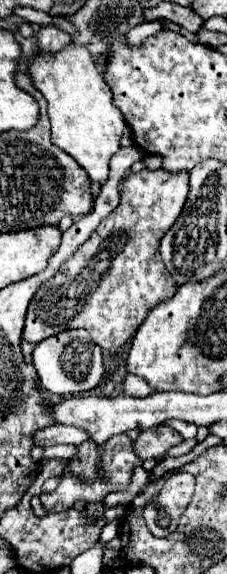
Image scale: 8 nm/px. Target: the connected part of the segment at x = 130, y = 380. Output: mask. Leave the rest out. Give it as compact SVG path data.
M129 374L125 378L123 390L125 390L125 394L131 394L131 396L149 396L151 392L155 392L155 388L151 388L143 378L139 378L135 374Z

